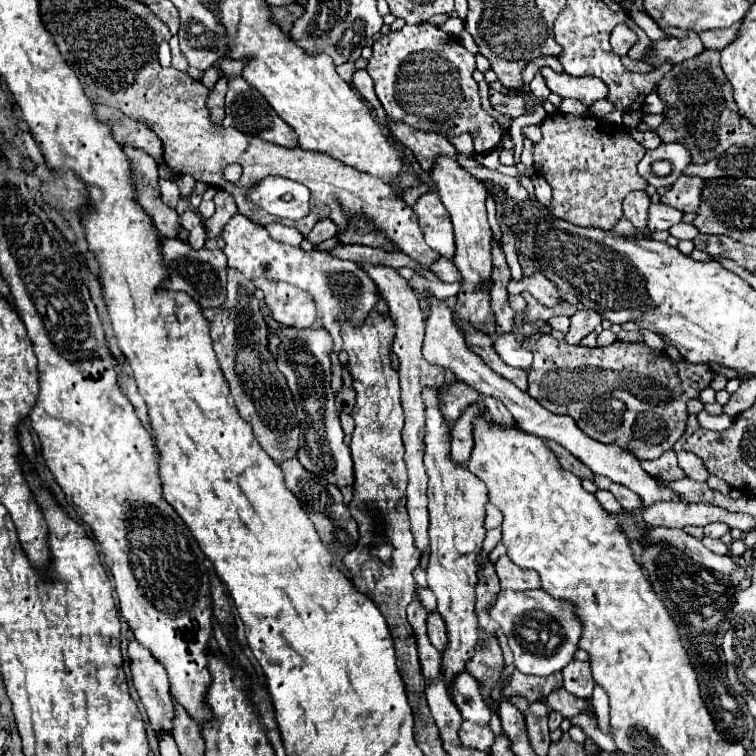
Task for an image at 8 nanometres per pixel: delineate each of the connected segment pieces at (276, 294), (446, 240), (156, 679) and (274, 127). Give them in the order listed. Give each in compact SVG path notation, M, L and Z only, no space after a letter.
M257 278L255 288L261 288L265 294L265 306L271 312L271 318L281 326L293 328L311 328L317 320L317 308L309 292L293 288L291 284L279 280Z
M433 192L423 194L415 202L413 212L419 218L419 226L423 230L423 236L425 236L425 242L429 244L429 248L433 248L439 256L451 260L455 256L453 226L451 226L447 208L439 200L439 196Z
M129 640L129 658L131 658L131 676L137 688L137 694L147 710L151 728L155 734L159 732L173 732L173 718L175 718L175 704L169 692L169 682L165 676L165 668L149 656L147 648L141 648L137 640Z
M223 58L221 64L219 64L219 70L223 76L227 76L229 80L229 88L227 88L227 94L225 94L225 120L223 120L223 126L225 128L237 128L239 132L243 134L249 134L249 136L257 136L257 138L263 138L267 142L273 142L273 144L279 144L279 146L285 146L285 148L297 148L297 134L295 130L277 116L277 112L269 112L269 104L267 100L253 88L249 86L241 72L243 68L247 66L249 58L241 58L241 60L235 60L235 58Z

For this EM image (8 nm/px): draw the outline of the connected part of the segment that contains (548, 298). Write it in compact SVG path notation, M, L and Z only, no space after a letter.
M535 272L533 276L523 278L521 282L523 282L525 290L531 292L533 298L537 298L543 306L549 306L551 308L551 306L557 306L559 304L561 296L557 292L557 286L553 282L549 282L541 272Z

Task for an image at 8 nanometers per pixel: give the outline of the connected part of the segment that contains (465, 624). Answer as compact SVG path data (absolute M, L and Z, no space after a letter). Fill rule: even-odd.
M455 380L439 390L427 388L423 392L427 404L427 424L425 424L425 468L429 476L429 538L431 538L431 558L427 568L427 582L437 596L437 612L445 620L449 644L441 652L441 676L447 686L453 684L455 676L465 672L465 664L471 660L477 646L477 614L475 614L475 586L477 586L477 554L485 540L485 504L487 488L477 476L467 468L457 468L449 460L449 428L457 422L463 410L479 402L479 392L469 384ZM445 420L447 422L445 422ZM449 424L449 426L447 426Z

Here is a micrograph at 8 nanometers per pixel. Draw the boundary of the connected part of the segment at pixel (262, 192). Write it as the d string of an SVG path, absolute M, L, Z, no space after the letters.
M269 176L249 190L249 198L279 218L303 218L309 214L309 190L289 178Z

